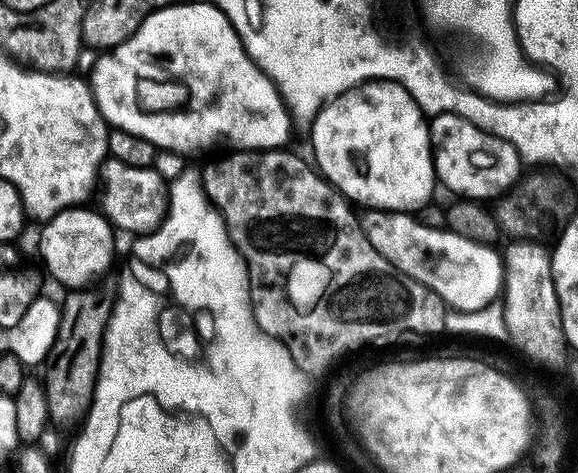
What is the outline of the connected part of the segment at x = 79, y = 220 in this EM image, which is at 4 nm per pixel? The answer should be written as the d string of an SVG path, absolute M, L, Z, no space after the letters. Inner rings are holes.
M83 205L69 206L60 210L54 217L43 223L44 231L40 234L40 258L48 269L48 274L56 282L61 282L69 291L82 290L96 284L100 277L107 272L116 254L116 238L114 227L99 209L84 210Z

